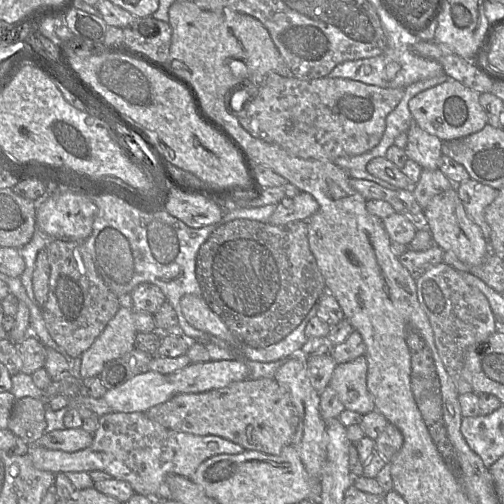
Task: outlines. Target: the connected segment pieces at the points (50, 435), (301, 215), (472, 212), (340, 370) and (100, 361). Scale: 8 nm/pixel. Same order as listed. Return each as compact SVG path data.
M83 428L53 430L45 432L38 440L37 445L49 450L76 452L89 447L94 435Z
M300 192L297 196L284 198L278 203L269 223L283 225L293 221L307 221L318 209L319 204L312 195Z
M472 178L456 185L458 196L470 218L480 227L486 241L490 240L491 228L487 223L484 213L498 194L498 190Z
M365 356L337 364L328 385L336 392L345 409L361 415L375 411L374 400L367 388Z
M120 307L90 348L82 353L80 378L99 376L107 362L133 350L136 334L133 309Z

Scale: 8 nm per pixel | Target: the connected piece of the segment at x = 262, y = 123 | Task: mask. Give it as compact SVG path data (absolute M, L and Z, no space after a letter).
M269 74L256 93L251 96L248 93L248 101L241 110L235 111L230 107L232 95L225 96L225 106L253 137L277 144L299 158L333 162L339 157L364 154L377 146L385 130L386 117L403 95L404 88L382 88L345 78L299 79Z

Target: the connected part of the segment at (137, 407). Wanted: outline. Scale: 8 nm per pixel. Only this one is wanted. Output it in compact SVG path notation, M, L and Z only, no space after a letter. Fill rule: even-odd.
M148 370L127 380L121 386L107 390L103 398L112 412L142 412L164 403L176 392L168 381L169 375Z

